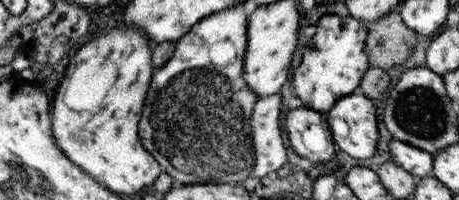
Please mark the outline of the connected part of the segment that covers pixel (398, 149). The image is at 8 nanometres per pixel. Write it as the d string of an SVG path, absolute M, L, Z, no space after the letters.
M396 139L390 141L388 149L391 152L392 162L403 165L416 179L433 175L435 155L431 152L415 148L414 145L407 144L406 141Z

